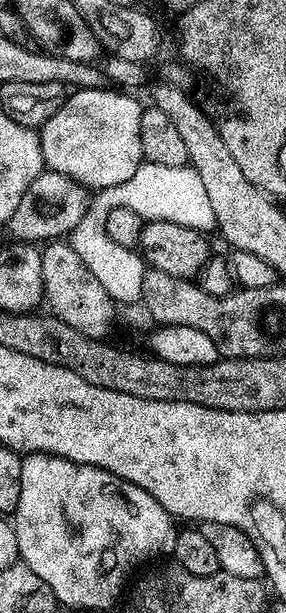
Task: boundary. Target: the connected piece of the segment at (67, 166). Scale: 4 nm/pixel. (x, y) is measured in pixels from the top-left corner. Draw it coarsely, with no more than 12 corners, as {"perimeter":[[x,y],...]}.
{"perimeter":[[73,90],[38,131],[45,168],[85,189],[130,181],[142,104]]}

